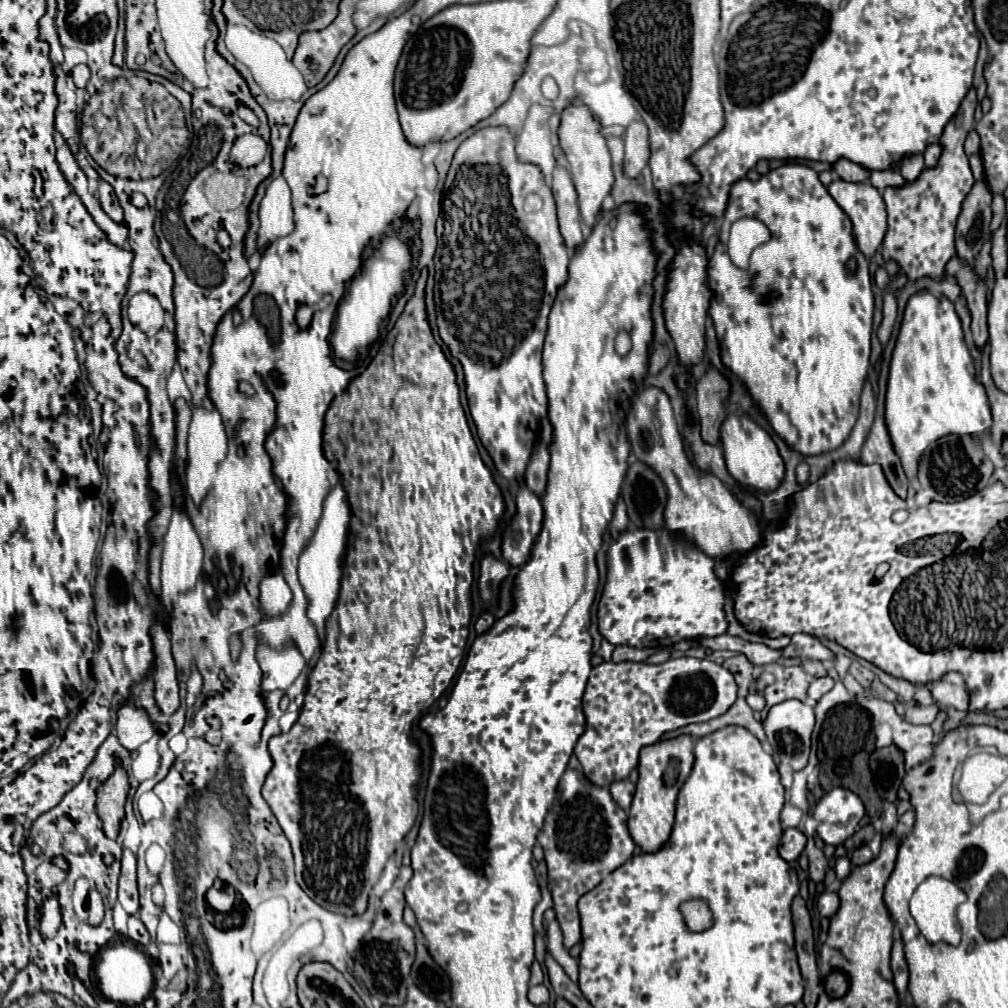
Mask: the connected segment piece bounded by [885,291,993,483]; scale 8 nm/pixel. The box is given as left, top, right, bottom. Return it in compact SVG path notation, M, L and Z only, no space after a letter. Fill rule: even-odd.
M921 291L907 301L889 369L885 423L911 483L917 483L921 453L935 439L943 435L989 435L993 423L989 399L985 387L975 379L973 357L965 345L955 307L945 297L937 299L929 291Z

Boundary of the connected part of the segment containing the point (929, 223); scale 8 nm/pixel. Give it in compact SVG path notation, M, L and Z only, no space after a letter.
M971 87L969 93L965 95L959 111L953 115L953 119L947 123L947 127L943 129L943 135L939 139L939 145L943 147L943 155L939 157L939 163L935 167L925 167L921 171L921 175L915 181L907 181L901 187L887 187L883 193L885 205L887 205L887 235L883 239L883 259L893 259L901 265L903 273L907 275L909 281L917 281L921 277L929 277L935 281L941 281L945 277L945 265L951 257L955 257L955 223L961 211L961 203L967 197L967 193L973 187L973 175L969 169L969 161L967 155L963 151L963 141L967 137L967 133L973 129L973 113L977 107L977 97L975 97L975 89Z

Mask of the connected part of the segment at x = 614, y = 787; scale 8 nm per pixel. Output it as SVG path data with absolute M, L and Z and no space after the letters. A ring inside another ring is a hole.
M623 779L623 781L615 781L615 783L611 783L609 791L611 791L613 799L619 803L619 807L623 807L623 809L627 811L629 805L631 805L633 793L635 793L635 785L633 785L629 779Z

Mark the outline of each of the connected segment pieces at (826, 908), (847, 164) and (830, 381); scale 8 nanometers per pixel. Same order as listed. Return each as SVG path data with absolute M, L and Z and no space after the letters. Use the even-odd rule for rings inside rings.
M825 891L821 897L819 897L819 913L823 917L833 917L839 909L839 897L837 893L831 893L831 891Z
M839 159L835 163L835 171L841 179L845 181L853 181L853 183L861 183L861 181L867 181L871 171L867 171L865 167L859 167L857 163L851 163L849 159Z
M785 163L765 175L761 175L757 181L749 181L749 179L739 179L731 185L729 191L729 201L727 201L727 209L725 209L725 217L721 223L721 231L719 231L719 243L715 247L713 257L709 259L707 265L707 287L711 289L713 297L711 297L711 307L709 307L709 315L713 319L717 339L721 343L721 359L727 365L727 369L731 373L735 373L747 387L749 387L749 395L753 397L755 405L759 407L759 411L767 417L767 421L771 423L773 431L793 449L799 451L801 455L821 455L827 451L837 449L851 433L857 415L859 415L859 395L867 377L867 369L869 369L869 353L871 353L871 335L873 326L874 313L874 295L871 291L871 275L869 273L869 261L857 249L855 237L853 237L853 225L851 219L847 217L847 213L835 203L835 199L829 195L827 187L819 181L817 173L813 169L809 169L807 165L799 165L799 163ZM743 217L751 217L751 219L759 219L761 223L767 225L771 239L763 245L759 245L753 251L753 259L747 271L739 269L733 265L733 261L727 255L727 237L729 237L729 229L737 219ZM849 257L854 257L858 262L858 269L854 273L847 273L845 263Z

